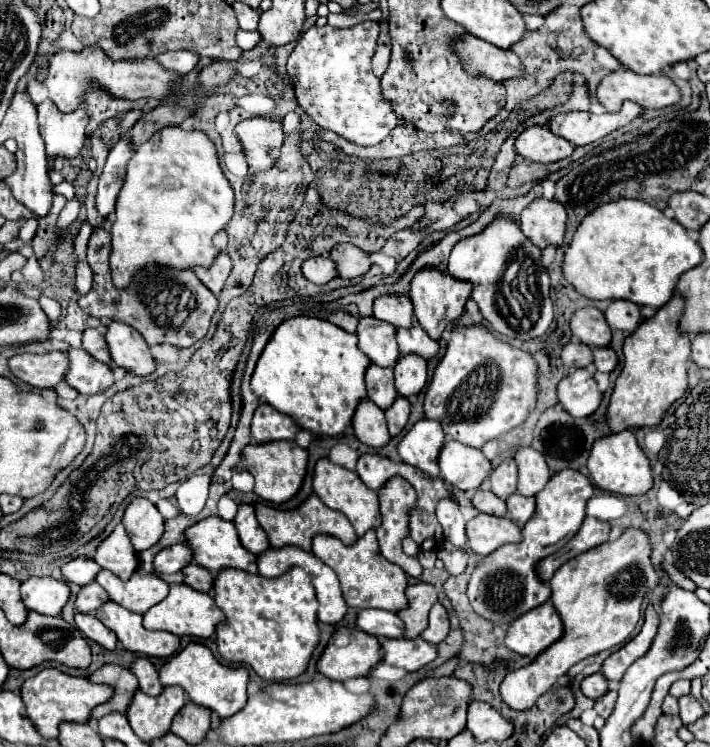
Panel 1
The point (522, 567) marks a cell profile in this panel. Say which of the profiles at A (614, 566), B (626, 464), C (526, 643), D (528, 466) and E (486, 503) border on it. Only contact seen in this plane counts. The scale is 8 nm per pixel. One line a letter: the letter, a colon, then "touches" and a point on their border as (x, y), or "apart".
A: touches (550, 589)
B: touches (592, 482)
C: touches (525, 613)
D: touches (545, 485)
E: apart

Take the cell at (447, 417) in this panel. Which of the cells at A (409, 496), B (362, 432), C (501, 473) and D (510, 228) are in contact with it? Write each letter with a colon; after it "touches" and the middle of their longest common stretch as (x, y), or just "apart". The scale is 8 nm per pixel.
A: apart
B: apart
C: apart
D: touches (499, 336)

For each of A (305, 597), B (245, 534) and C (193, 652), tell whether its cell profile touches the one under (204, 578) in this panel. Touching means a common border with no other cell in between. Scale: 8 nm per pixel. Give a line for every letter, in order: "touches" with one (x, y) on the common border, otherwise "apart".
A: touches (213, 584)
B: apart
C: apart

